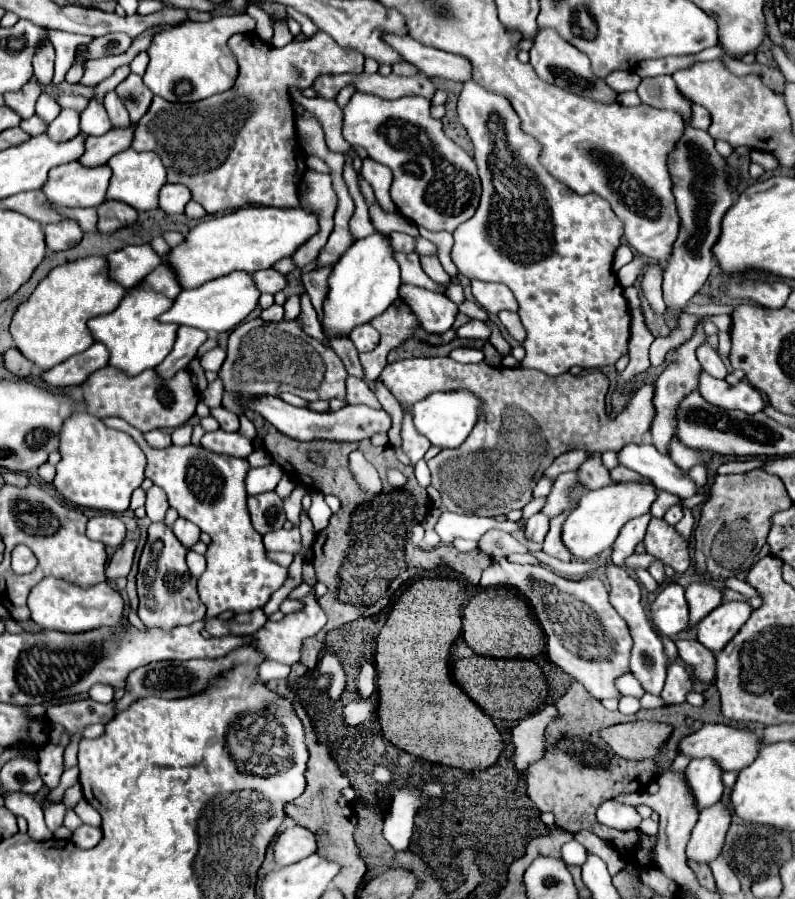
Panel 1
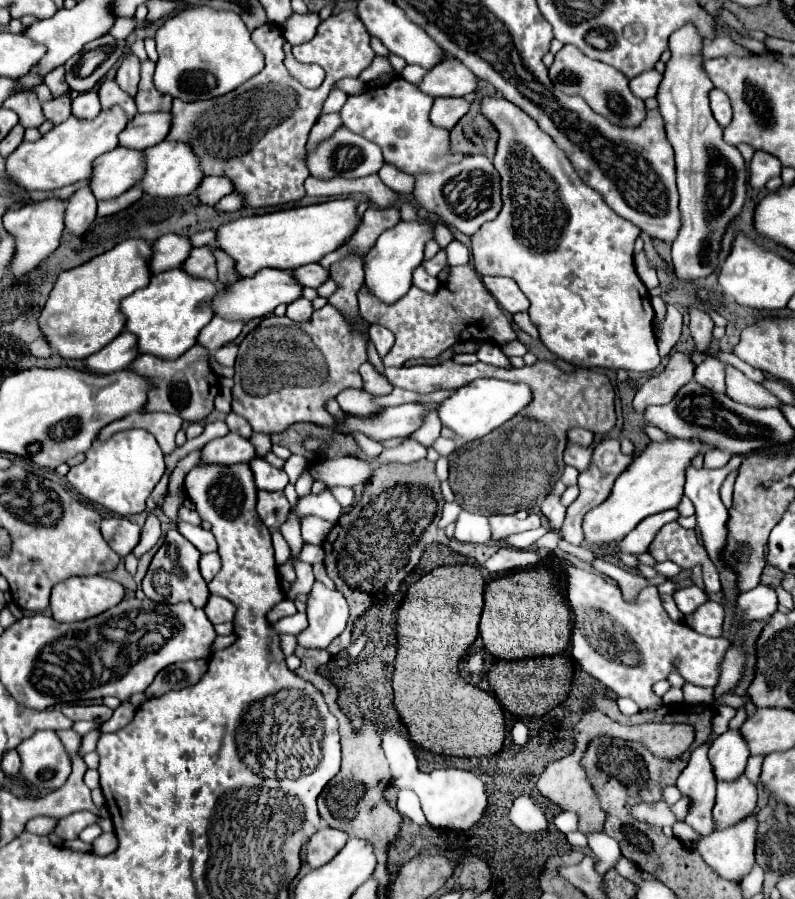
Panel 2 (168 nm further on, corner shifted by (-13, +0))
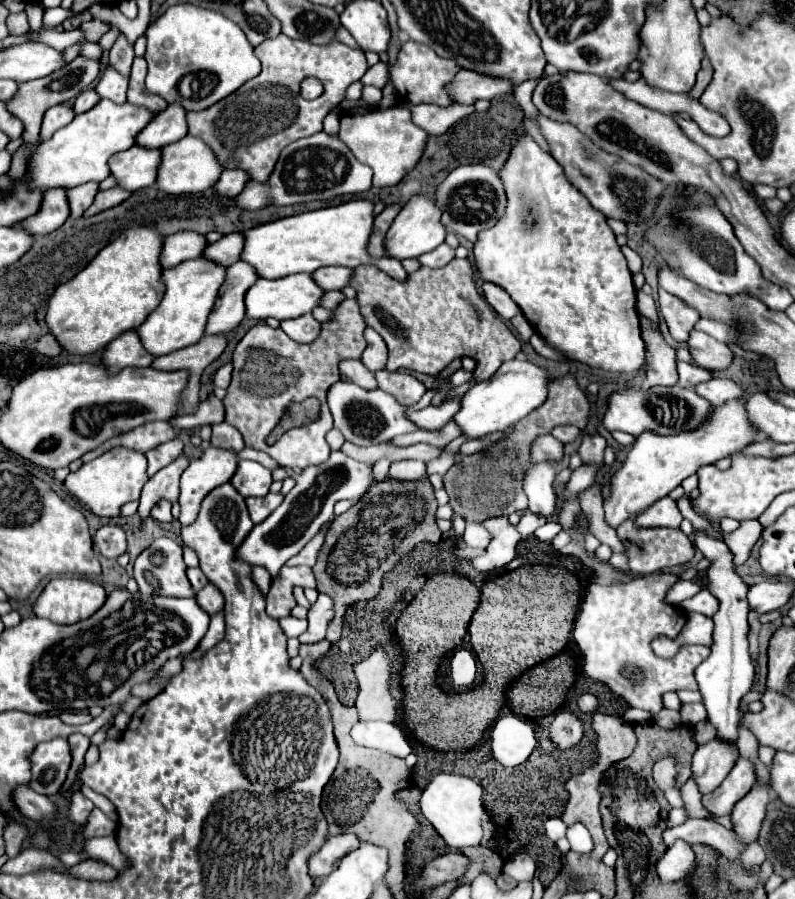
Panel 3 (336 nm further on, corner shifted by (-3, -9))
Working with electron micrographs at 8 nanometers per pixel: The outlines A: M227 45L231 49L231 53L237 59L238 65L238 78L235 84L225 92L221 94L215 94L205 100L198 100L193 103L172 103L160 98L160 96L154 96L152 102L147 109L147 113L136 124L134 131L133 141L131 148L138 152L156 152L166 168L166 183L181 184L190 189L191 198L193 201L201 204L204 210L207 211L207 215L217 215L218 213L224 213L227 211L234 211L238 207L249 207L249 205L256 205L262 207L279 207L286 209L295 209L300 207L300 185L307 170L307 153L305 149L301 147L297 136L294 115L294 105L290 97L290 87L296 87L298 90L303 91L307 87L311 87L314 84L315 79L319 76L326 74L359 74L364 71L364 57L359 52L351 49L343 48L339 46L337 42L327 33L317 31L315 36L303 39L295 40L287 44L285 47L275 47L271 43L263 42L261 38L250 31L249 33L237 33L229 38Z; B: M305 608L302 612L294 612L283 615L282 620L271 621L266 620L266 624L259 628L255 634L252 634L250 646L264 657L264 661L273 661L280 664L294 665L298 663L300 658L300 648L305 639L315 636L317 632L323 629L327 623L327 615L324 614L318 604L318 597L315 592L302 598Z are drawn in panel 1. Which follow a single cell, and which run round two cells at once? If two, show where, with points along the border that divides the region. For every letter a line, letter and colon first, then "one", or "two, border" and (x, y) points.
A: one
B: one

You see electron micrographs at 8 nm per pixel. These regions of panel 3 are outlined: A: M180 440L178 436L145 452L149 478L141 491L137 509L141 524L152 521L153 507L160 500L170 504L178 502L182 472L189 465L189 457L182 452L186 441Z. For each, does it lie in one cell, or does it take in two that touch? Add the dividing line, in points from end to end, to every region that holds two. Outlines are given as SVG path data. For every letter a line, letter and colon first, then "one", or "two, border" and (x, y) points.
A: two, border (182, 455), (176, 457), (149, 477)

